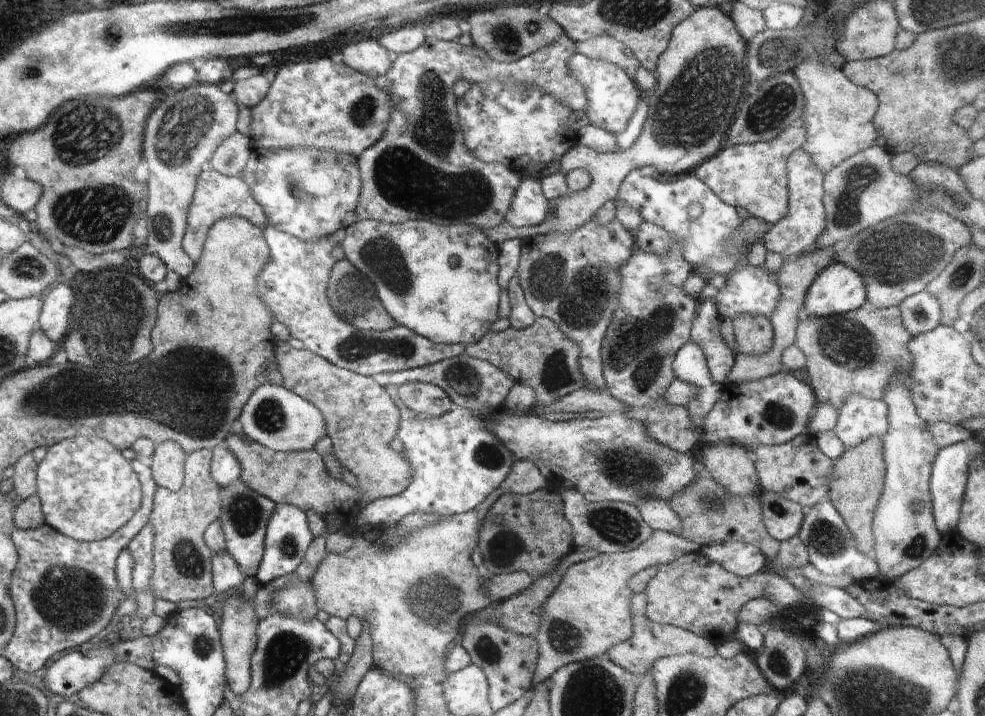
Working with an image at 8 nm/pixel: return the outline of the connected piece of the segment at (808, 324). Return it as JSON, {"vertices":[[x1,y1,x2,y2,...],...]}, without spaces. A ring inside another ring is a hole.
{"vertices":[[866,303,856,310,839,315,817,317,806,315,799,319,794,344,805,354,805,368,808,370,809,385,814,389,819,404,830,403,837,411,845,403,849,394,860,393,872,399,882,399,885,386,896,371,902,369,911,373,912,357,907,344,913,336,902,326,898,307,875,309]]}

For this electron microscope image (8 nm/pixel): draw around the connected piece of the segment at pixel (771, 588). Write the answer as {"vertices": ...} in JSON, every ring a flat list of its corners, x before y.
{"vertices":[[700,550,685,554,677,561,660,565,647,586,646,616,650,620,680,626,684,630,703,636,717,646,734,631,738,624,738,611,749,600,769,597,778,606,782,604,782,609,786,608,786,614,792,613,792,608,795,612,798,606,810,604,809,598,802,594,800,589,782,575,777,575,773,569,766,568,756,574,739,577,721,564,710,560]]}

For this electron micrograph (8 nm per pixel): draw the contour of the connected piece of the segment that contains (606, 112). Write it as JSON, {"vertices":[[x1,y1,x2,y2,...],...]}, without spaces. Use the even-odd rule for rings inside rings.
{"vertices":[[574,53,568,61,570,72,583,84,588,106,585,110,590,124,600,127,609,133,621,133,635,113,637,106,644,100,640,88,634,86,632,78,624,70,606,59,597,59]]}

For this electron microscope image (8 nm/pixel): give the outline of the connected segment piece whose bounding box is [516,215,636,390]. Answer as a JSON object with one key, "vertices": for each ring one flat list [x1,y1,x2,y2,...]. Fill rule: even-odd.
{"vertices":[[593,215,584,225,575,231,568,233,553,232,547,235,536,235,521,239,521,251,519,254,519,267,517,277,528,303,528,306,538,317,550,317,558,328,568,338,571,338,580,347,579,365,581,373,585,378,585,384,590,388,604,390,604,378,602,378,602,367,600,366,600,344,604,338,604,332,610,324,614,312,619,307,621,289,623,288,620,278,620,266,628,262,636,250,635,238,630,236,624,226,616,218,607,222,606,225,597,226,596,215]]}

